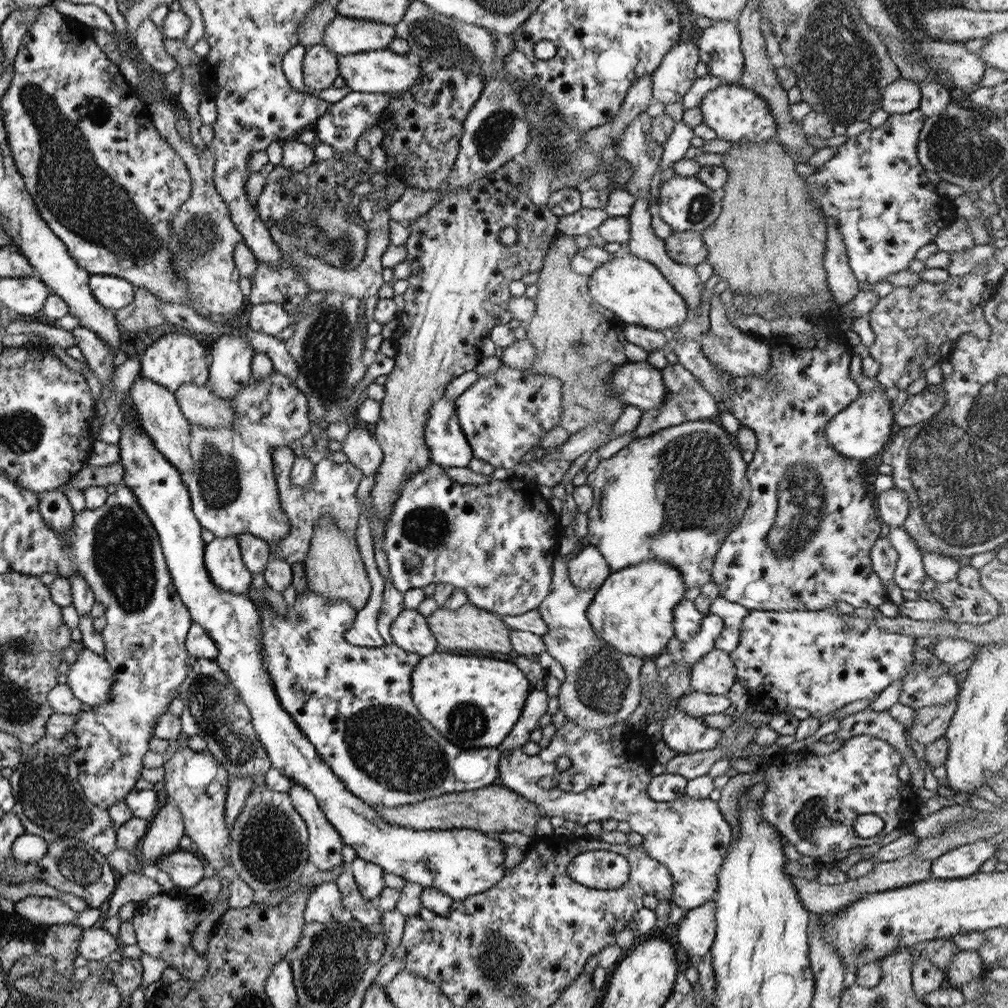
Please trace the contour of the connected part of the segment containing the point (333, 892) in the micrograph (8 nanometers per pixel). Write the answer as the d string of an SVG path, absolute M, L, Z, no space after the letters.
M333 881L315 884L311 893L305 899L302 919L304 922L319 922L325 924L329 920L338 919L343 912L341 895Z

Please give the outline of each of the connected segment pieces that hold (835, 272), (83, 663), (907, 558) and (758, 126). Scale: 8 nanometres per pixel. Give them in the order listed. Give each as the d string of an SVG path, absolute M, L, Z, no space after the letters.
M825 218L826 248L823 255L823 267L826 282L835 304L845 306L855 298L859 284L851 273L846 257L846 251L836 230L836 224L831 218Z
M82 648L75 661L67 668L65 685L83 704L102 706L112 686L111 669L103 655Z
M902 526L900 528L883 527L883 536L897 552L893 571L894 584L903 590L918 591L925 580L920 548Z
M723 84L708 91L697 105L702 115L703 125L715 131L719 139L728 142L751 142L761 144L767 140L778 142L777 123L771 115L771 109L763 97L757 93L740 87L737 84Z

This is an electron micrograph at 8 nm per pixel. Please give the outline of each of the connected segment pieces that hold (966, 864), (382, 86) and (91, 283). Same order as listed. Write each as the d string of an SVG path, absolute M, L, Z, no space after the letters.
M979 839L968 845L953 848L935 858L930 866L930 878L956 879L975 874L979 866L989 858L998 845Z
M387 49L370 50L359 54L335 54L337 57L337 74L345 81L345 86L355 92L377 92L377 94L395 94L405 92L423 74L419 65L409 64L402 54L395 54Z
M91 274L87 286L97 304L109 310L119 310L133 300L134 287L117 276Z

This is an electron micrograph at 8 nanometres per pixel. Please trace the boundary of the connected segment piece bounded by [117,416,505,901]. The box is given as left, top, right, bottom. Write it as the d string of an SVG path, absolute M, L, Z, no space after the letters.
M125 416L121 422L117 423L117 427L119 427L119 440L117 441L119 463L123 465L124 474L121 485L133 491L133 495L137 497L137 503L141 505L141 509L151 521L151 526L157 533L173 586L190 614L190 620L203 626L207 636L214 640L215 646L217 646L217 655L213 661L219 669L223 670L229 679L229 686L236 691L237 698L240 698L240 702L247 708L253 731L257 734L257 739L265 750L270 765L277 768L287 779L291 778L297 784L301 784L315 797L318 808L328 824L339 833L343 844L354 848L355 856L367 862L373 862L384 872L395 874L395 876L409 880L409 882L421 884L422 887L431 886L431 888L447 894L453 901L485 892L495 885L504 873L503 855L505 854L503 854L503 849L505 849L505 845L495 838L493 833L470 829L412 830L408 827L385 823L379 819L375 810L371 808L372 806L353 796L336 777L336 774L333 774L331 769L321 761L314 747L298 730L289 714L281 709L278 698L274 694L270 675L261 663L261 641L259 641L259 634L261 634L261 621L259 620L261 617L259 617L255 605L245 597L245 594L227 593L217 589L211 583L209 573L205 571L205 565L203 565L204 543L201 539L202 528L191 510L188 490L185 489L181 481L181 474L155 449L150 438L138 425L138 418L131 420L129 416Z

